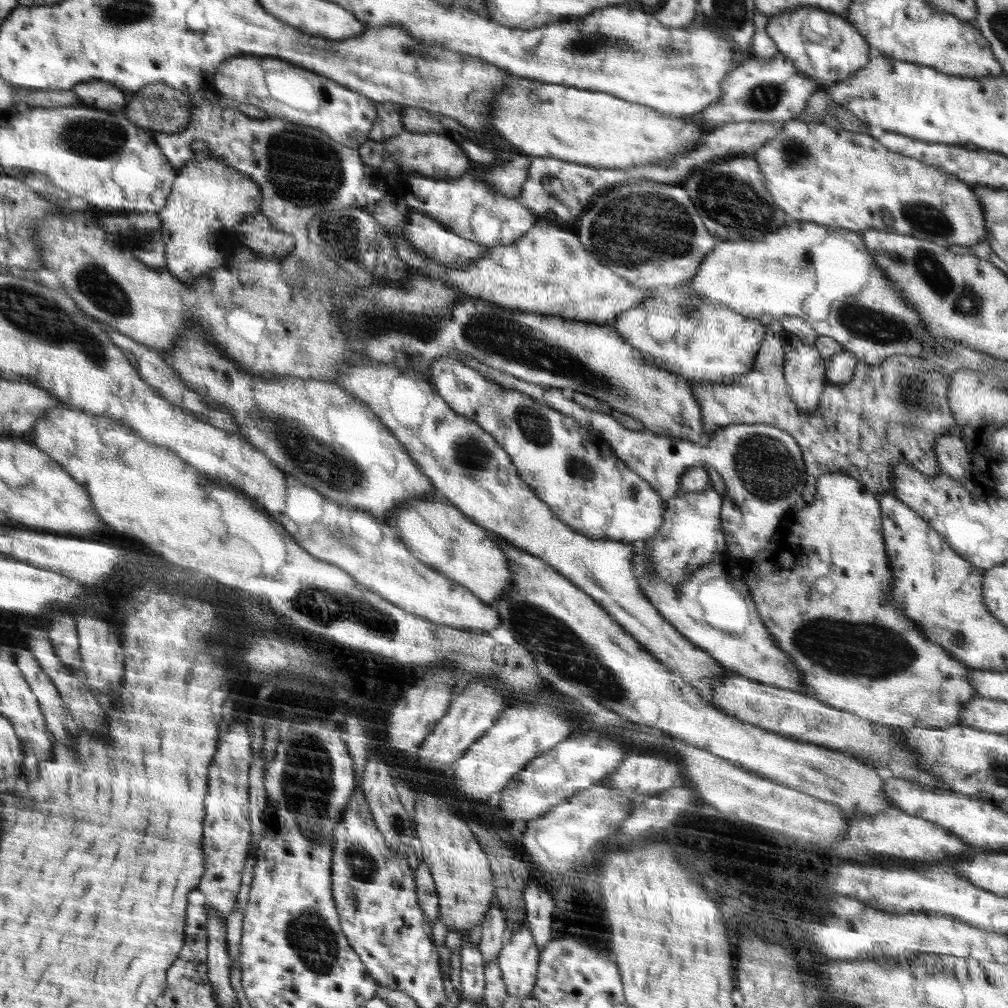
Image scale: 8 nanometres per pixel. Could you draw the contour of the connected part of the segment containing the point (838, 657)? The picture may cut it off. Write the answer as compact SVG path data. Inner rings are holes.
M842 473L822 475L817 480L817 483L813 499L809 503L805 503L805 505L803 502L800 508L788 512L778 526L776 534L772 536L769 543L759 552L759 555L755 559L748 558L741 563L745 583L766 630L773 636L773 640L789 656L789 659L795 664L798 672L802 675L801 680L803 680L804 688L802 688L801 693L808 697L814 697L822 703L830 705L830 707L852 712L852 714L862 719L892 726L892 728L950 728L950 726L958 726L964 704L968 704L974 698L980 698L978 697L978 693L976 693L976 689L967 681L967 674L972 668L968 667L961 660L950 656L941 646L927 640L921 633L921 630L903 615L903 610L889 599L891 586L895 578L891 574L891 564L887 559L885 551L880 501L859 480ZM782 549L789 550L790 554L794 556L793 567L783 568L778 563L778 552ZM918 691L936 691L938 692L938 697L942 698L940 700L934 698L932 706L926 706L922 710L922 716L918 720L914 720L912 716L906 716L906 714L888 714L890 710L896 710L906 696L910 696L910 694Z

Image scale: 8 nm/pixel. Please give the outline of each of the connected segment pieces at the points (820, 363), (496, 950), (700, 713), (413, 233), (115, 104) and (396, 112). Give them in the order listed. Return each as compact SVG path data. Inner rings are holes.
M782 329L776 336L784 348L783 375L789 388L789 397L801 411L813 413L828 384L826 362L814 346L800 341L795 334Z
M494 892L494 899L491 902L490 911L485 916L485 922L481 925L482 930L480 930L480 934L482 934L482 937L478 943L478 948L486 966L491 960L497 960L503 943L507 939L506 919L499 907L496 892Z
M491 533L491 537L495 540L495 543L498 543L501 546L502 550L505 552L505 555L511 562L509 567L511 568L511 583L513 584L513 586L509 588L509 594L503 594L497 602L493 602L492 606L497 610L497 614L501 620L500 623L510 628L510 630L516 634L517 644L527 648L531 652L535 663L546 672L550 670L550 672L556 674L558 678L568 680L572 686L578 688L586 696L589 696L596 702L604 705L604 707L610 709L610 711L616 712L617 715L620 715L624 719L629 719L630 722L644 726L647 729L658 729L660 732L668 732L668 735L683 740L689 745L692 744L695 747L707 750L707 752L710 752L723 760L734 762L736 766L742 766L742 768L752 770L753 773L758 773L760 776L769 778L770 780L775 780L776 782L785 784L790 788L798 789L800 792L805 792L810 796L818 797L823 801L834 803L846 812L845 817L847 819L862 818L868 815L875 815L876 813L883 813L884 811L895 808L895 806L891 806L889 800L887 800L887 796L883 793L883 782L885 776L880 772L876 772L875 766L864 765L860 762L860 760L856 760L855 757L847 752L834 752L834 750L828 750L828 748L820 748L818 745L814 746L814 744L808 744L806 742L802 744L802 742L796 742L796 740L788 740L788 738L784 736L779 736L777 733L760 729L757 725L746 723L745 721L729 716L723 711L716 709L705 698L704 694L701 693L701 690L697 686L687 683L679 672L674 672L672 669L669 669L666 665L662 664L660 660L654 658L652 654L648 653L644 649L644 646L642 646L631 634L628 634L593 598L590 598L590 596L588 596L583 590L580 590L574 583L571 582L571 580L568 580L565 576L562 576L555 570L555 568L552 568L549 564L546 564L546 561L542 560L541 557L534 556L533 554L512 545L510 542L495 533Z
M410 209L410 216L406 216L402 235L418 253L443 266L465 266L469 260L485 258L488 253L486 245L456 236L454 231L444 228L440 222L413 209Z
M92 80L78 83L72 89L85 104L95 109L123 111L126 107L126 96L111 83Z
M377 103L378 119L375 124L369 139L382 142L387 138L393 138L397 134L401 134L404 130L404 120L402 115L403 105L398 103Z

